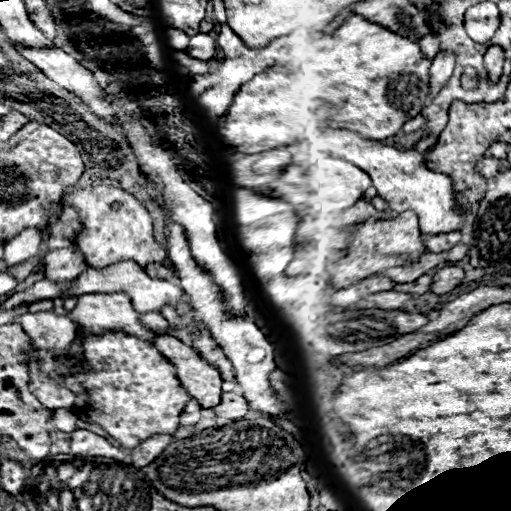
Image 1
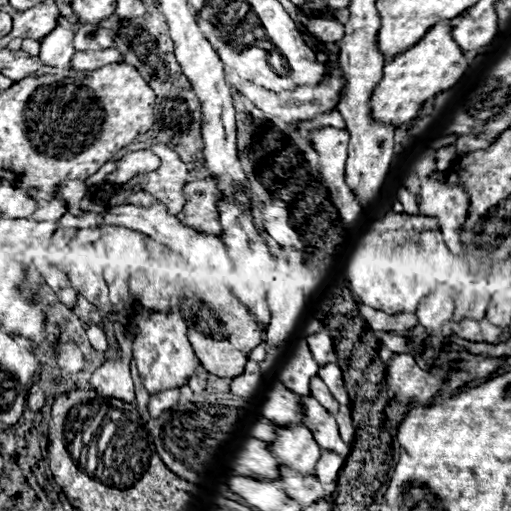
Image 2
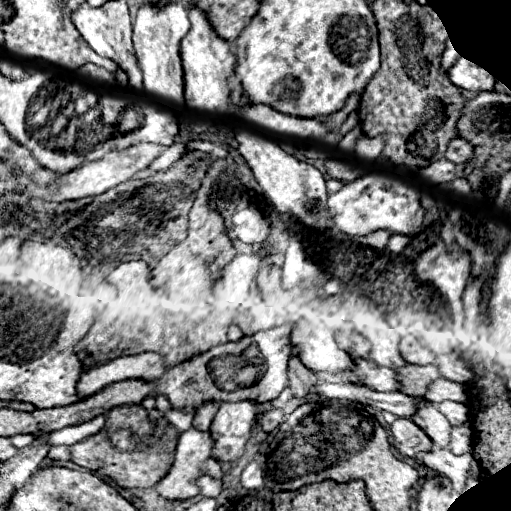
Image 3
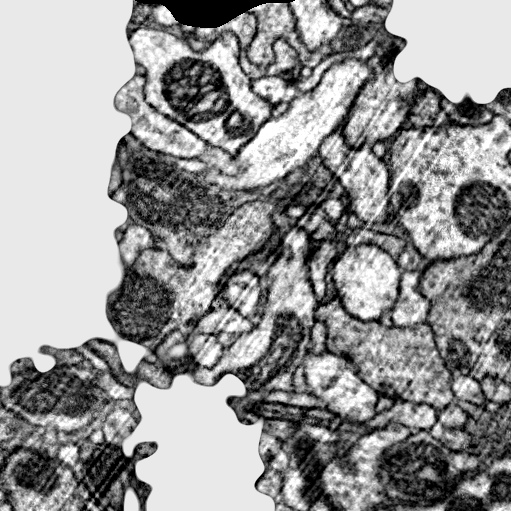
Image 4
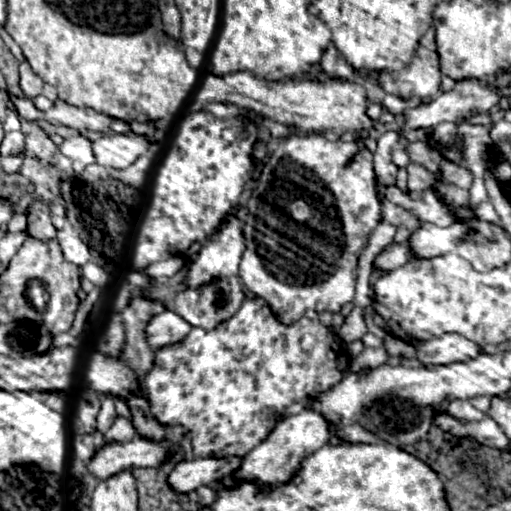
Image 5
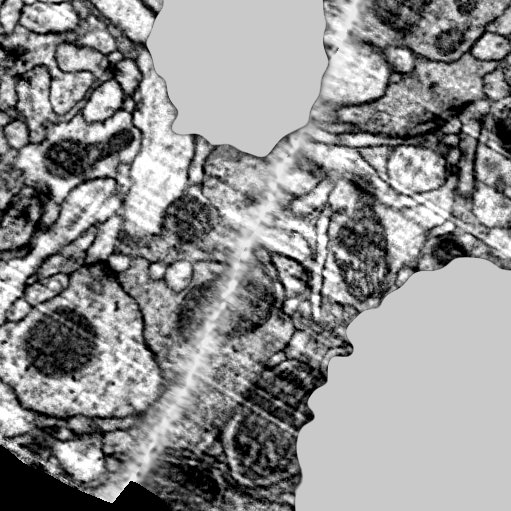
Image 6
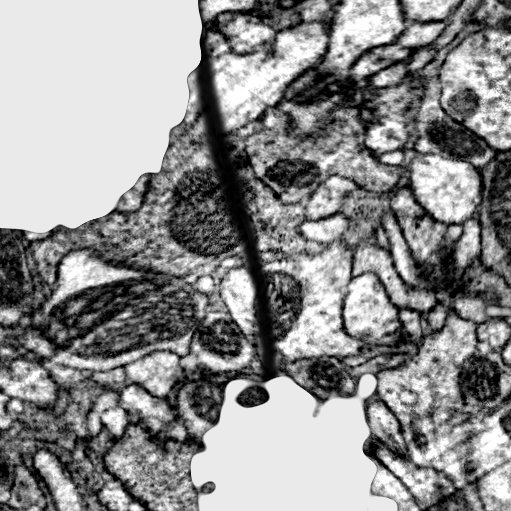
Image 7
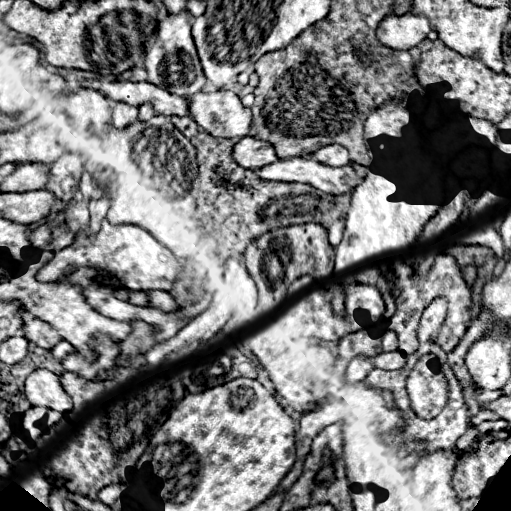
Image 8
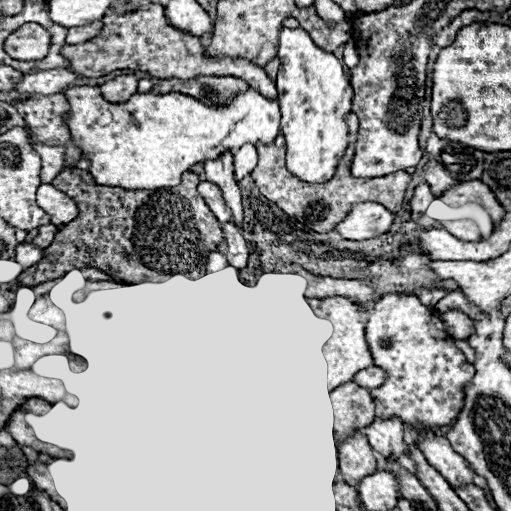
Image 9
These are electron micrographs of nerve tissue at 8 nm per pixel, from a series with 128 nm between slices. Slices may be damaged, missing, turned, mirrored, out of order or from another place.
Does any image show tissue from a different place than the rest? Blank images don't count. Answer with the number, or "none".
5

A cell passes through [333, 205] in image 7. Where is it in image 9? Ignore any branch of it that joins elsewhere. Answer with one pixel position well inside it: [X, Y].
[369, 221]

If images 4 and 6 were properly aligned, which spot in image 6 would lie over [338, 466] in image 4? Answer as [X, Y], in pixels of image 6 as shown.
[487, 203]

